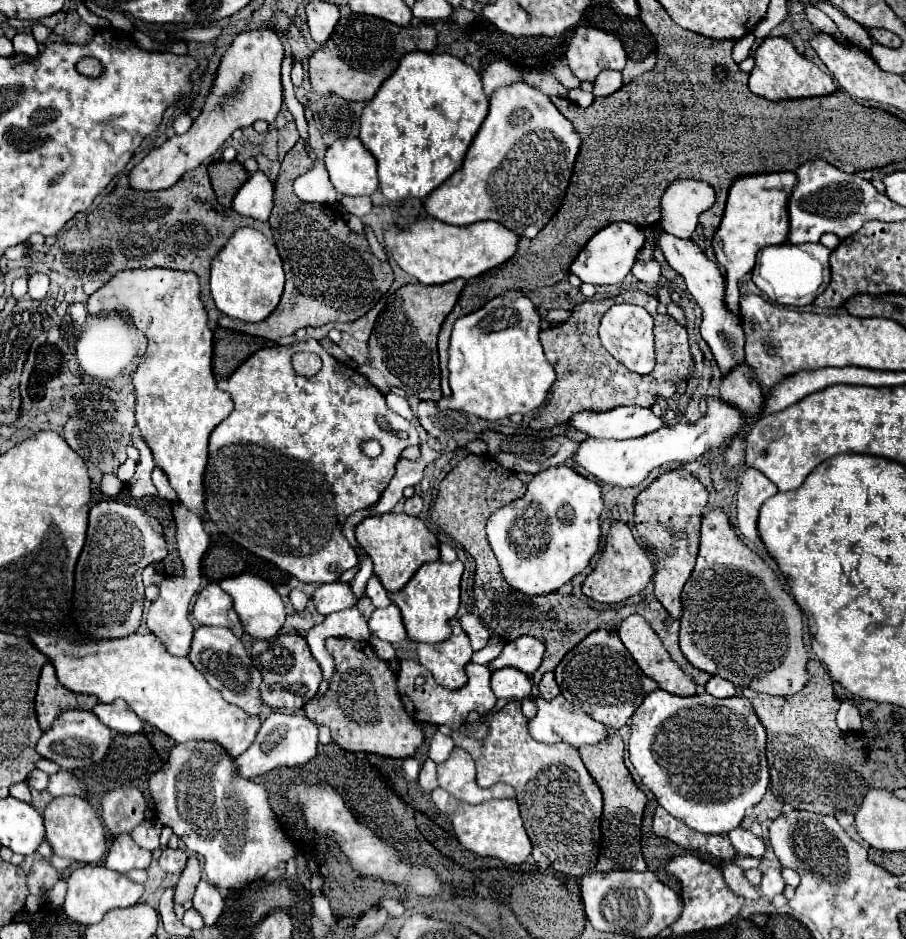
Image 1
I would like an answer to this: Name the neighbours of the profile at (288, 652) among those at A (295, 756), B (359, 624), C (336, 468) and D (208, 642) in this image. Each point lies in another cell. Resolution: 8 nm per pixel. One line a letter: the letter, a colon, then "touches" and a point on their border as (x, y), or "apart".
A: touches (284, 710)
B: touches (310, 650)
C: apart
D: touches (261, 677)

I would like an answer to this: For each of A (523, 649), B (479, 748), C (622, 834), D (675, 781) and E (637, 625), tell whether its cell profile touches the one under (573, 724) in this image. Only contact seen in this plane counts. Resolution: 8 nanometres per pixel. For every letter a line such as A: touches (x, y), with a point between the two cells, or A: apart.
A: apart
B: touches (548, 743)
C: touches (597, 742)
D: apart
E: apart

